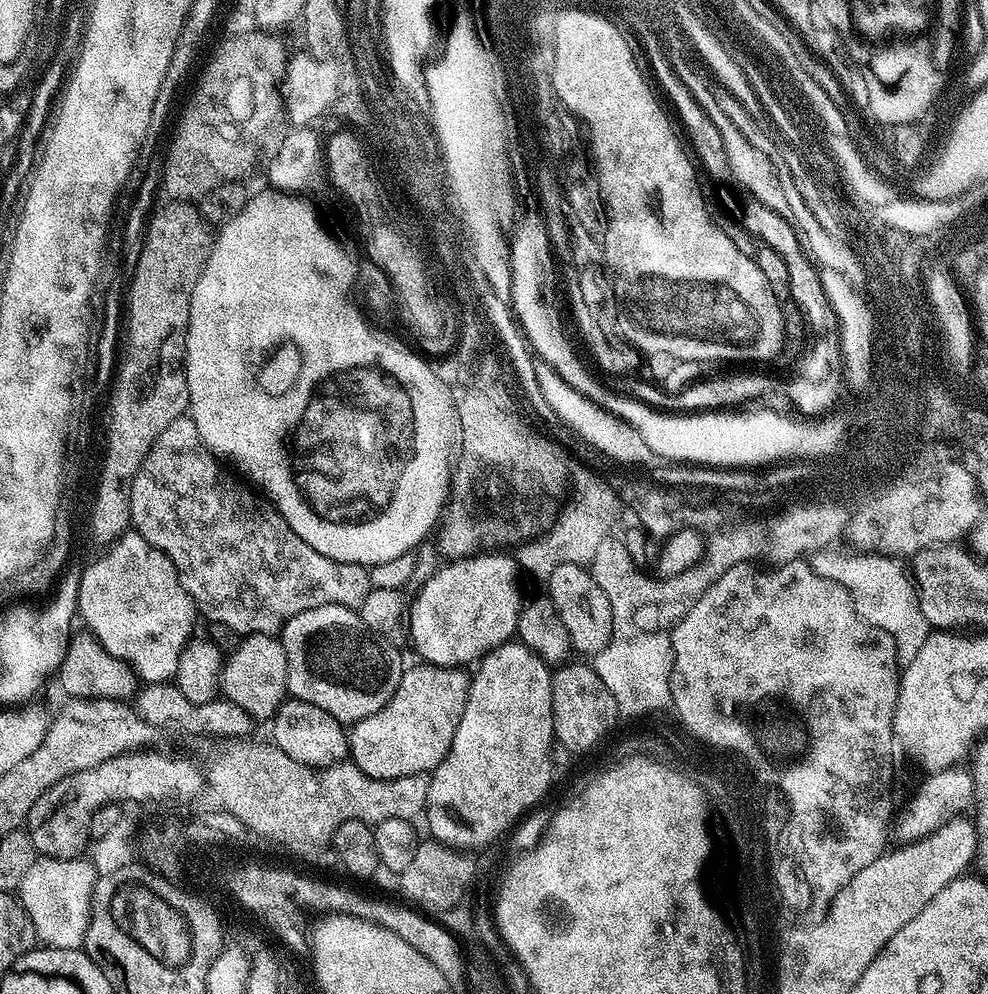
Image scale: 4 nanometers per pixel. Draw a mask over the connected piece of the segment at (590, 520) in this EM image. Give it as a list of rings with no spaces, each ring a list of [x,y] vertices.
[[[596,474],[592,475],[590,480],[586,476],[581,477],[578,494],[568,500],[570,510],[561,509],[555,526],[548,533],[517,547],[517,565],[540,579],[540,582],[548,579],[560,565],[591,565],[598,546],[611,535],[612,518],[605,510],[606,491],[609,488],[609,484]]]

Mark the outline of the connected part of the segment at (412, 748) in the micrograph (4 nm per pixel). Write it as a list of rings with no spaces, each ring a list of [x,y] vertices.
[[[416,662],[413,668],[411,665],[390,702],[378,714],[370,714],[370,718],[351,725],[348,732],[351,763],[375,780],[393,780],[419,772],[431,774],[446,758],[458,722],[462,722],[462,714],[468,709],[469,683],[469,673],[463,667],[439,668],[423,662]]]

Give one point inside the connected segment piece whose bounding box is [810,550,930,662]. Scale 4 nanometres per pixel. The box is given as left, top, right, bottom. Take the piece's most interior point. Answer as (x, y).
(883, 593)

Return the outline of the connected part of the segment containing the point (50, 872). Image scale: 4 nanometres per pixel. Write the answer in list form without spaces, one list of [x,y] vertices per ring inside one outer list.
[[[45,856],[38,858],[18,889],[20,904],[26,910],[41,945],[62,950],[83,949],[88,923],[92,917],[92,891],[98,873],[91,860],[59,860]]]

